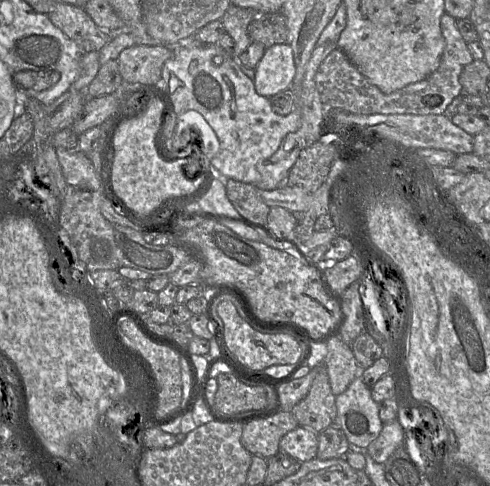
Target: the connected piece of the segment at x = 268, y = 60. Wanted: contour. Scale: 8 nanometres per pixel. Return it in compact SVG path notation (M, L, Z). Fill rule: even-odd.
M289 43L266 48L253 79L256 92L270 98L291 87L296 74L293 50Z

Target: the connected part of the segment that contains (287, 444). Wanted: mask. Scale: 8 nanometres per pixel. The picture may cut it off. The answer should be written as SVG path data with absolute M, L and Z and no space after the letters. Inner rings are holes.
M299 425L281 438L279 451L290 455L301 463L312 460L316 458L318 451L318 434Z

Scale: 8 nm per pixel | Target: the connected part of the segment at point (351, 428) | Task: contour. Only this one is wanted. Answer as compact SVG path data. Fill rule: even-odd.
M357 376L343 393L336 396L335 401L334 425L343 430L353 449L365 452L384 426L379 417L379 404L371 396L371 388Z

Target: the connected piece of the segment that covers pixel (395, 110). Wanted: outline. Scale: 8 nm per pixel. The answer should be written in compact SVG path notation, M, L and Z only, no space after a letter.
M444 13L441 17L441 30L442 30L442 35L443 35L444 40L445 40L445 48L444 48L444 52L443 52L441 62L440 62L438 68L433 73L431 73L427 78L425 78L419 82L409 84L409 85L403 87L402 89L399 89L391 94L384 94L377 86L372 84L363 74L361 74L359 72L357 67L351 62L351 60L347 57L347 55L342 50L340 50L339 48L336 48L335 50L333 50L322 61L322 63L320 64L320 66L317 69L316 75L315 75L315 83L316 83L317 90L320 94L320 97L321 97L323 104L326 107L326 120L327 120L327 109L341 109L341 110L346 110L346 111L354 113L354 114L385 114L385 115L388 115L388 114L414 114L414 115L428 115L428 114L441 115L441 114L444 114L447 107L451 104L451 102L457 96L462 94L462 85L460 84L459 77L460 77L460 74L462 73L464 67L466 65L468 65L469 63L471 63L474 60L474 58L472 57L470 51L468 50L468 46L467 46L466 41L463 39L461 33L459 32L459 29L457 27L457 23L456 23L456 19L454 19L449 14Z

